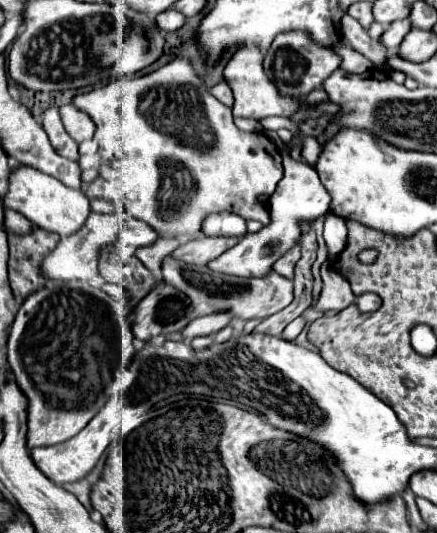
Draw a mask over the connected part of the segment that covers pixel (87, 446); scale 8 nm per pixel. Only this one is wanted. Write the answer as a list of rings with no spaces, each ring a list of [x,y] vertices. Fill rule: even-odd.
[[[108,403],[78,435],[74,435],[72,439],[58,443],[54,447],[36,447],[32,449],[32,459],[36,463],[38,469],[42,469],[42,473],[52,479],[54,483],[62,485],[62,483],[70,483],[70,481],[80,481],[84,479],[94,465],[98,463],[100,455],[104,453],[104,449],[110,445],[110,441],[116,435],[116,409],[112,403]]]

